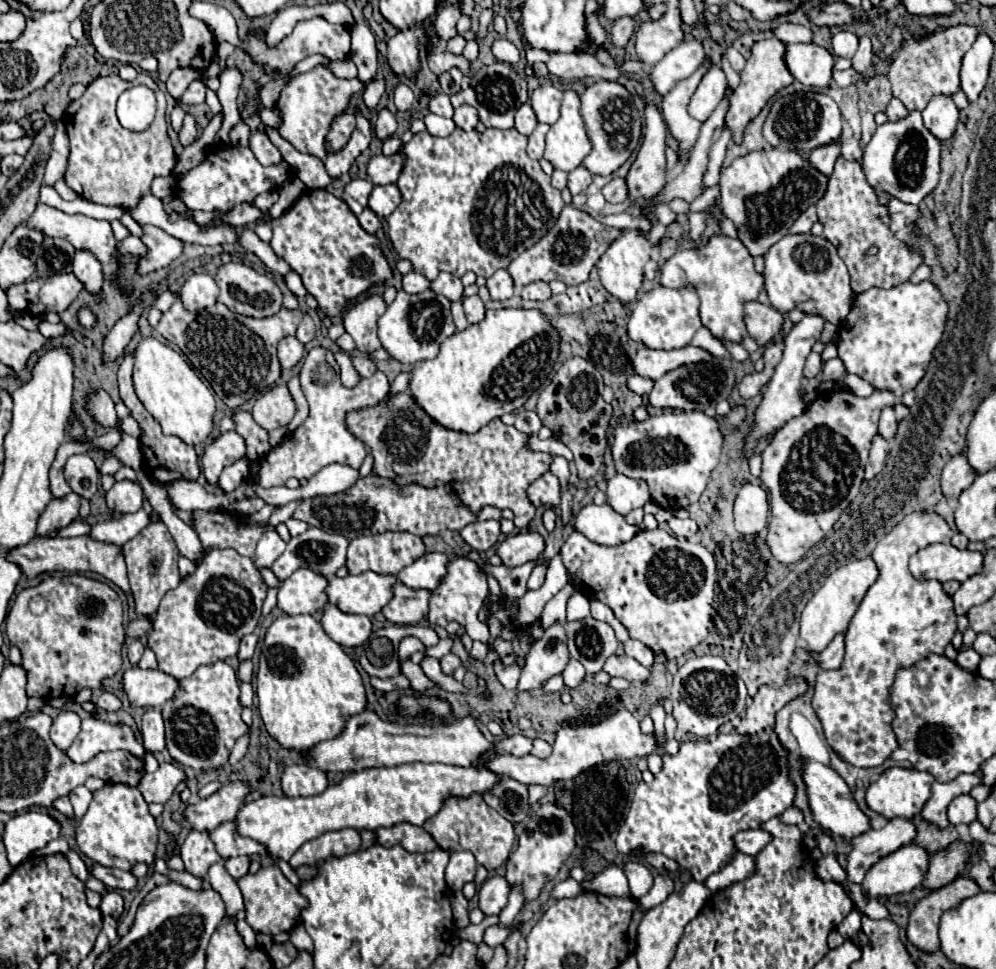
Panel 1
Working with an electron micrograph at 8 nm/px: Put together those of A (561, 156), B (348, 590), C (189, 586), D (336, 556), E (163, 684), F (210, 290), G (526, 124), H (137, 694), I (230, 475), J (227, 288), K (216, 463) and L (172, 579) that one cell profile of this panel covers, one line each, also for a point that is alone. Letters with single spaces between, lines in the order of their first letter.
A
B
C
D
E H
F
G
I
J
K
L

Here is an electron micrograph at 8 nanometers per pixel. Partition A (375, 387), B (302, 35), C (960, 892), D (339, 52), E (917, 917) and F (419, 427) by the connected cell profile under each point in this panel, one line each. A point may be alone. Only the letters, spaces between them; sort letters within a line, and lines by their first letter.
A
B D
C E
F

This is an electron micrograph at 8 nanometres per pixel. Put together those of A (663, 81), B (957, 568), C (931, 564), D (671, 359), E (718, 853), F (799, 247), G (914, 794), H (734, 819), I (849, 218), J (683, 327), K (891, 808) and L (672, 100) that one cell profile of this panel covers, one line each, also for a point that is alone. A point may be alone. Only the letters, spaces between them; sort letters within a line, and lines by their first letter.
A
B C
D
E H
F
G K
I
J
L

